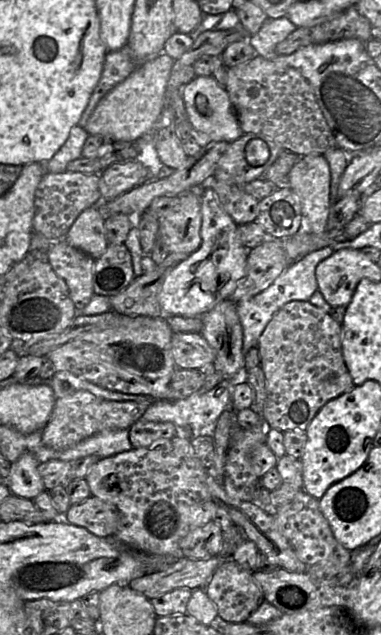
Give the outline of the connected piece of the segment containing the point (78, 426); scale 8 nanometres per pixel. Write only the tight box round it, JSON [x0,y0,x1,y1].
[42,390,154,450]

